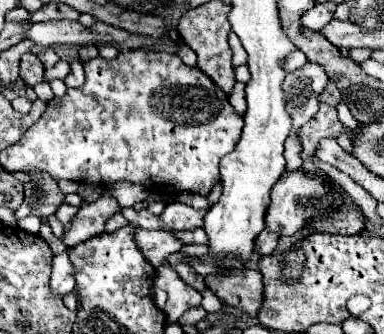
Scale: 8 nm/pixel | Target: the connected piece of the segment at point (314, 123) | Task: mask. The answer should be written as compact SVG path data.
M321 102L319 104L319 112L315 114L315 118L311 118L303 128L299 128L297 136L301 140L301 160L303 160L303 172L325 178L325 172L319 170L311 158L317 156L317 148L319 148L319 140L321 138L337 138L339 134L347 134L351 140L355 138L357 130L347 128L345 124L339 122L337 118L337 108L331 104Z

